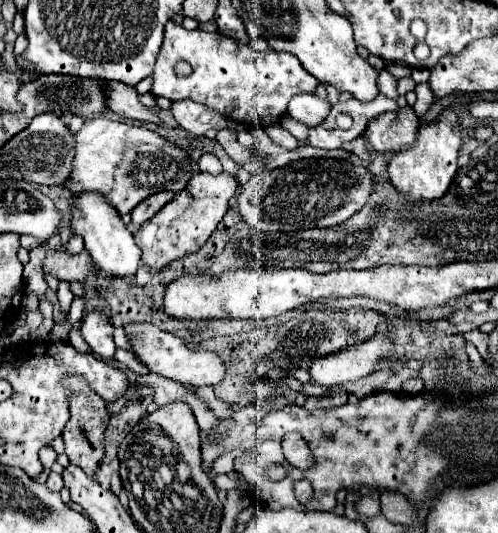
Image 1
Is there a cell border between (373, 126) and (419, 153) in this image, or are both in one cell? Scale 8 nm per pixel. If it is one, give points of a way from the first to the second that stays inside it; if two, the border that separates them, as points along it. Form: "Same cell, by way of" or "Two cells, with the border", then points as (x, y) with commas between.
Two cells, with the border (388, 157), (398, 153), (400, 150), (409, 149), (416, 141), (417, 131), (421, 126)

